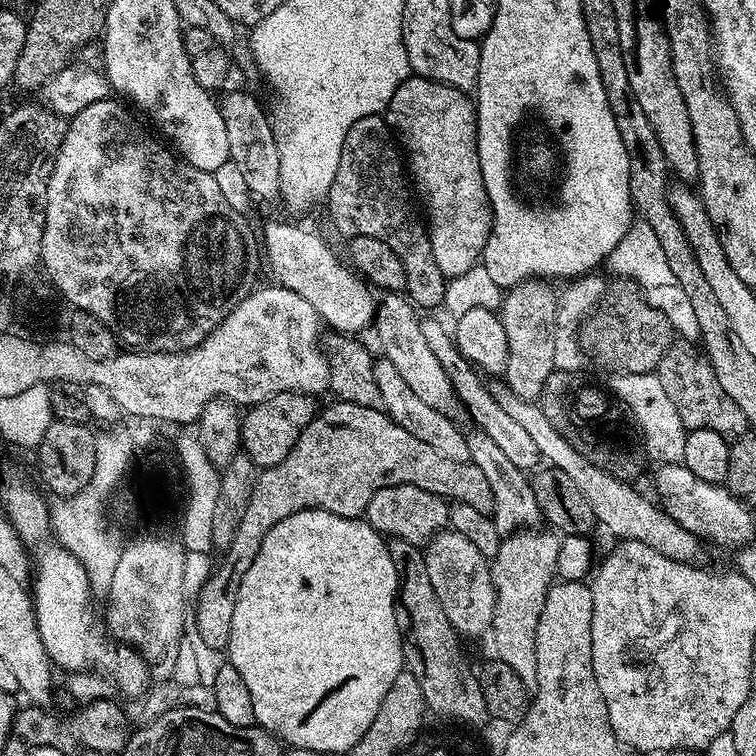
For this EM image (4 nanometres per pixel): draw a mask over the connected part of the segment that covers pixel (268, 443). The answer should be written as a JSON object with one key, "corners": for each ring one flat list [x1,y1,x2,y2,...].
{"corners":[[283,392,251,405,240,421,240,447,243,455,250,457,260,470,278,466,278,462,290,454,304,427,315,418,318,411,316,402,313,397,301,392]]}

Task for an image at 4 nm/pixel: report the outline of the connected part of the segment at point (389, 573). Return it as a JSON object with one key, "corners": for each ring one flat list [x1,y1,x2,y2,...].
{"corners":[[303,508,298,514,290,514,290,518,282,518,278,526,274,526,262,538,262,546,258,550,258,558,246,570,242,582,238,586,238,598,234,602,234,619,230,622,230,642,226,649,227,659,242,674,242,682,246,682,246,690,250,690,250,702,254,705,256,724,265,732,272,733,285,745,302,750,318,750,321,754,340,752,347,754,352,747,370,730,370,722,374,722,374,714,378,714,378,706,382,706,382,698,386,698,386,690,394,686,394,678,405,671,405,641,402,629,396,621,396,602,398,585,394,561,390,558,385,537,368,525,367,519,353,518,330,514,321,508]]}

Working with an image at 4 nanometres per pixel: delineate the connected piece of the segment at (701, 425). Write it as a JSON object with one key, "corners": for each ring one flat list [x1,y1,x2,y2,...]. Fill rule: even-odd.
{"corners":[[673,339,662,362,656,367,655,374,661,380,670,402,674,402,674,410,678,410,678,418,682,418,685,429,714,430,729,442,749,431,742,410,738,410,738,405,727,396,726,390,722,390,714,374,714,366,710,366,699,343]]}

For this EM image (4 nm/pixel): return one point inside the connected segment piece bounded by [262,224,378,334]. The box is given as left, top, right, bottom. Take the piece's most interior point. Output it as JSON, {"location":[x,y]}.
{"location":[301,259]}

